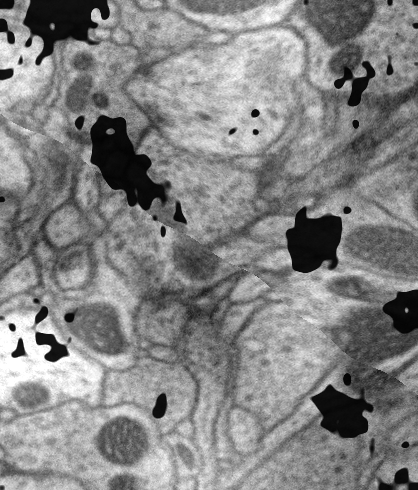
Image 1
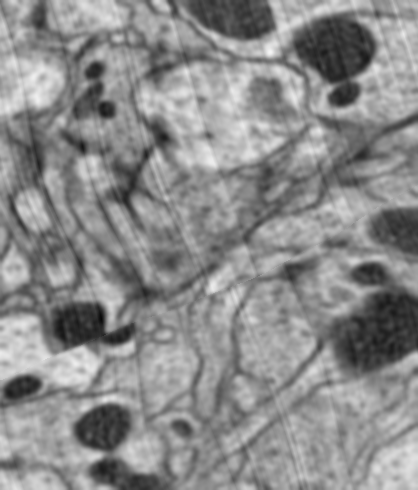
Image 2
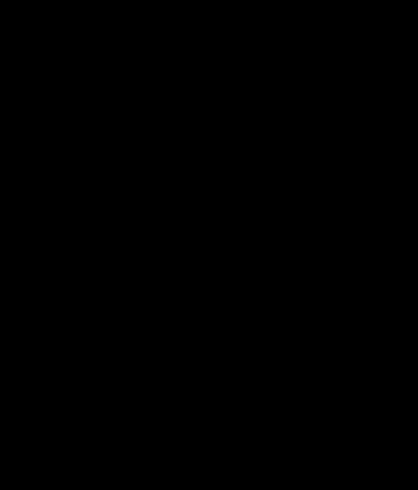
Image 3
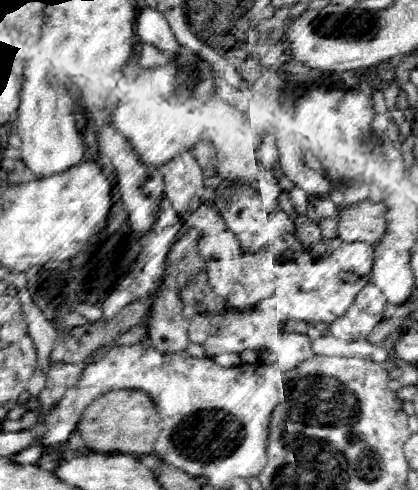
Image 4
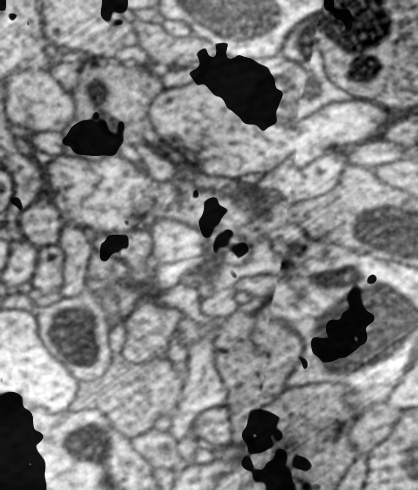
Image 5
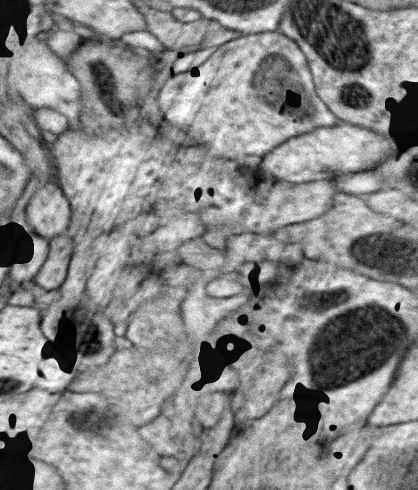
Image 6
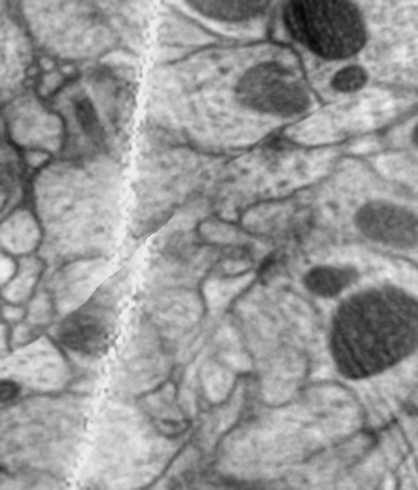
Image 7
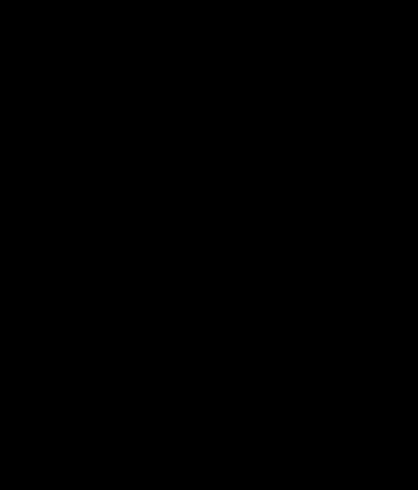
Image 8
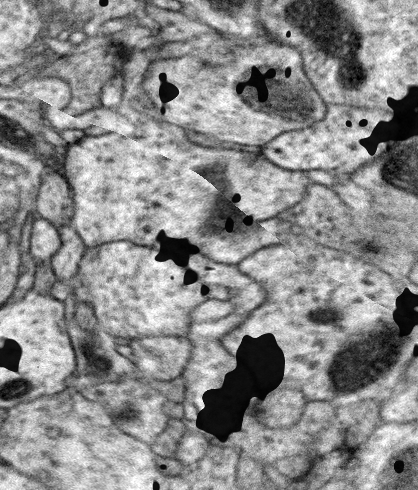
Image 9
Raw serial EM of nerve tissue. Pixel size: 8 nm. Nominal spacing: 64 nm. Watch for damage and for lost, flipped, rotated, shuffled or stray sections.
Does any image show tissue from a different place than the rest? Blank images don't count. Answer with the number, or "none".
4

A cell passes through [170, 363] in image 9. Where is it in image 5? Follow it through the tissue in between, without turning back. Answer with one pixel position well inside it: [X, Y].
[148, 328]

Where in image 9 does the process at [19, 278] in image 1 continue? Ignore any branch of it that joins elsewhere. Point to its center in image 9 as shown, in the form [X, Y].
[44, 237]

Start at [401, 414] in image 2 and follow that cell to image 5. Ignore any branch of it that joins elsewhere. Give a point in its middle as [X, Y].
[371, 427]

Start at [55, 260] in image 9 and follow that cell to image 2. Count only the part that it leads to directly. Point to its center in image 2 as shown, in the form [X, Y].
[59, 264]

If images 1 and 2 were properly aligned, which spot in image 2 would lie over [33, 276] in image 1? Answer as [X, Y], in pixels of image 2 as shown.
[24, 272]

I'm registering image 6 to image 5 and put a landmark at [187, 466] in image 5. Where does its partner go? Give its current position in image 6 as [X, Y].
[193, 455]

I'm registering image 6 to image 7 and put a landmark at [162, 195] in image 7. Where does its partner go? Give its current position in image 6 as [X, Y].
[176, 191]

